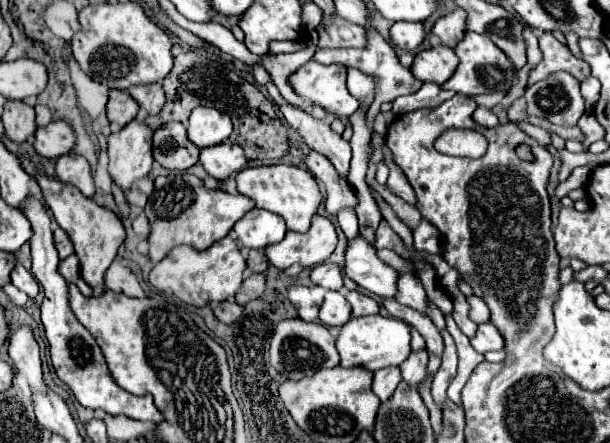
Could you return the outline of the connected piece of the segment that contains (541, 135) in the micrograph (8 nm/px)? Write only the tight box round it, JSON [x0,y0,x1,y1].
[516,122,551,145]

